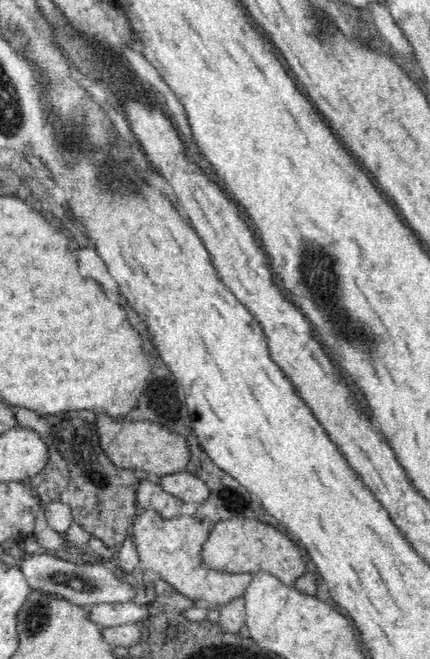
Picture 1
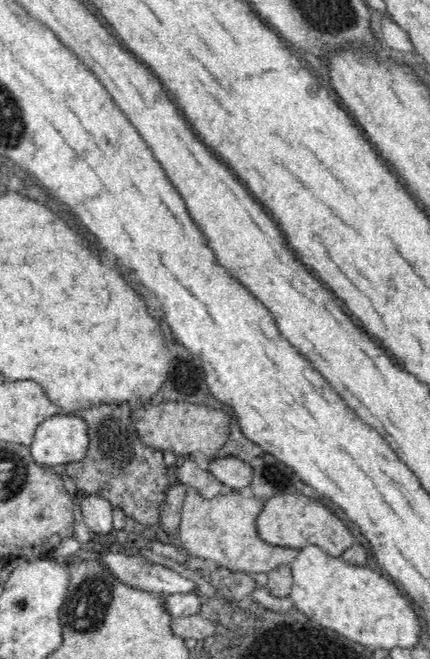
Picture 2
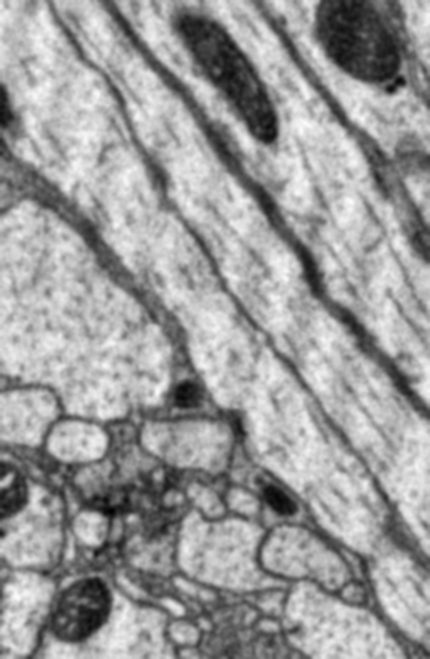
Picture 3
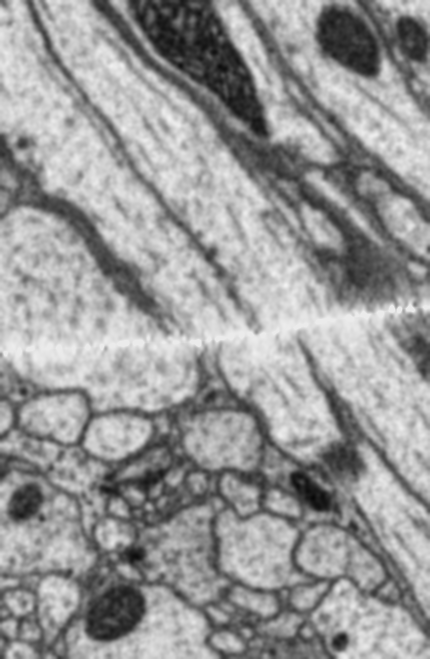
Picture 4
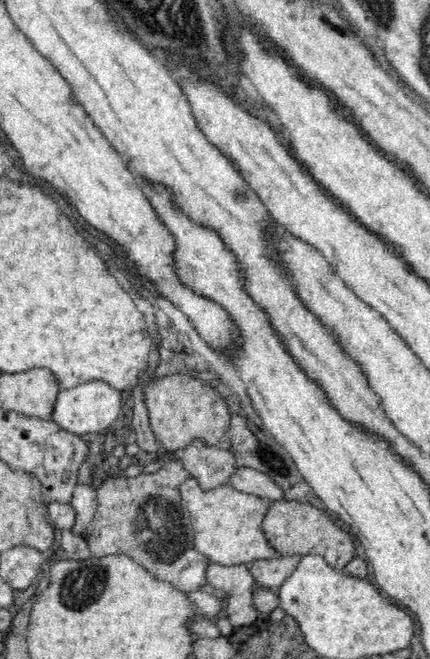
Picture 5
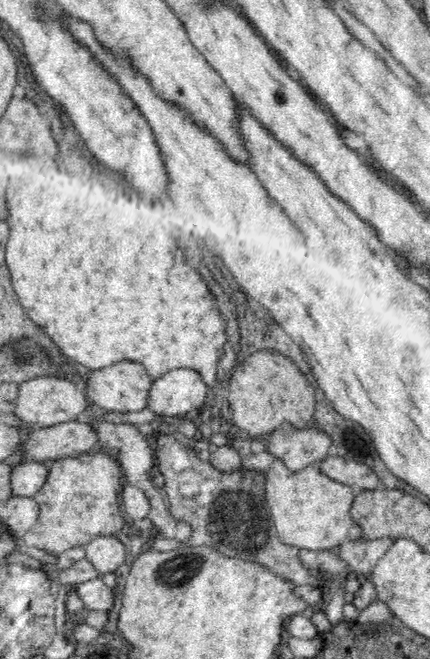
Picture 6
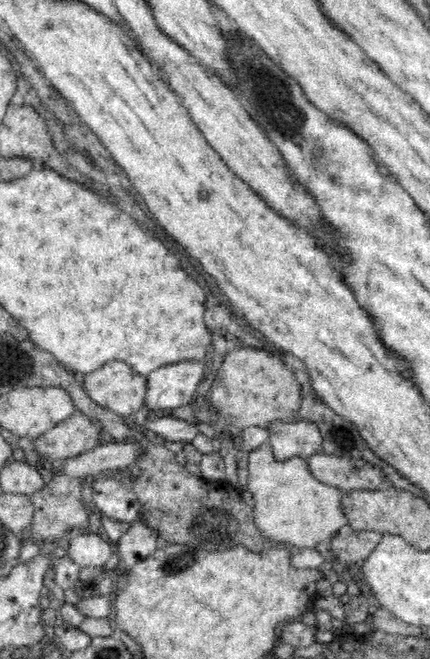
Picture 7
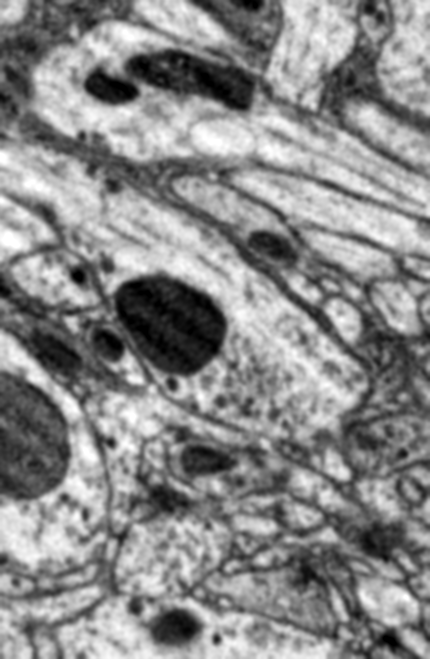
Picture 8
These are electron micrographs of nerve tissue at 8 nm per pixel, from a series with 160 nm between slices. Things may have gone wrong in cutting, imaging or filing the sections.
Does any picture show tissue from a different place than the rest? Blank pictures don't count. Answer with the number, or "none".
8

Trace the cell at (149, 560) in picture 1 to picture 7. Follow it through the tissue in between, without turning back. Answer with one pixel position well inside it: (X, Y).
(292, 507)

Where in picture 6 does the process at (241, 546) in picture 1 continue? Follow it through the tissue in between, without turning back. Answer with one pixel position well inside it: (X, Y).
(383, 513)

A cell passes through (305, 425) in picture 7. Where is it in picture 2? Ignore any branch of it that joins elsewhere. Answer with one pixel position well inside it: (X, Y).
(192, 473)

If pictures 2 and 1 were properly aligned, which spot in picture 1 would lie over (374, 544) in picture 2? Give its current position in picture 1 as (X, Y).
(338, 576)

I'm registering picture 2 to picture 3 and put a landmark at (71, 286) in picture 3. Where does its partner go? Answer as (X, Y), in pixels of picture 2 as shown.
(64, 273)

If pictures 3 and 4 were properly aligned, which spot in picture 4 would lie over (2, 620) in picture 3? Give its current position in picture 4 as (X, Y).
(25, 627)

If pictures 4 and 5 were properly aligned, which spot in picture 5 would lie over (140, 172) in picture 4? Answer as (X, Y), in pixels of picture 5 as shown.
(111, 149)

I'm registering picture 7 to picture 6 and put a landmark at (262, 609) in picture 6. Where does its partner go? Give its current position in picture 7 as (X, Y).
(240, 610)

